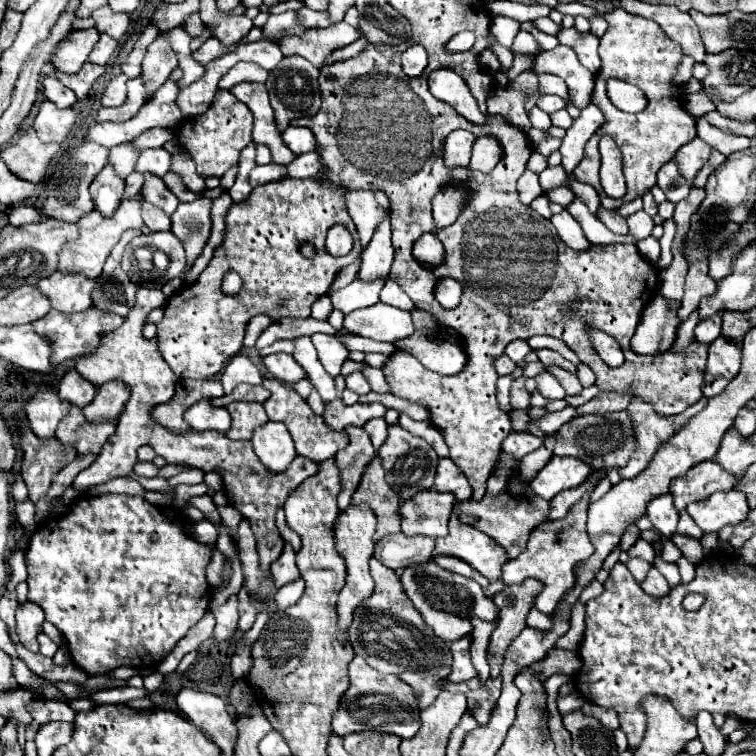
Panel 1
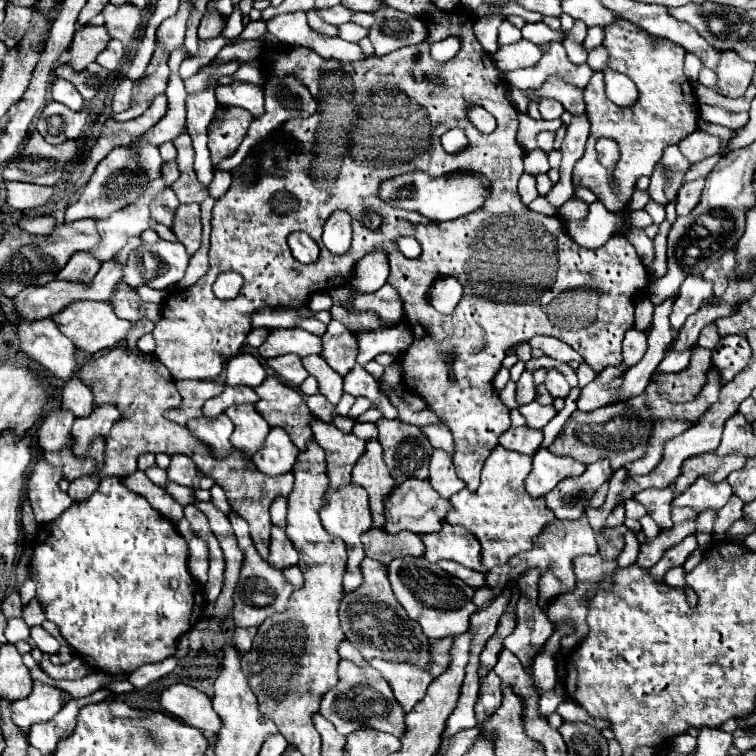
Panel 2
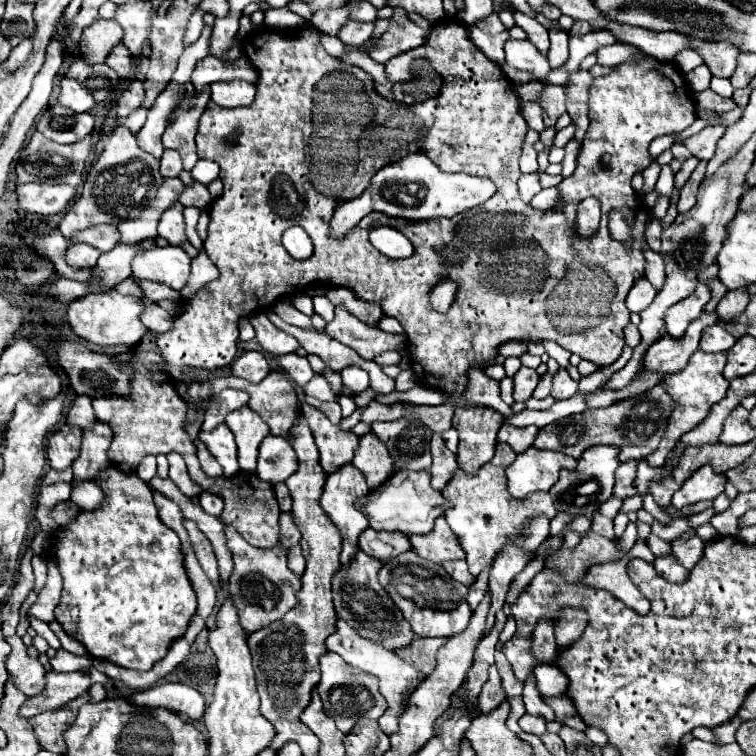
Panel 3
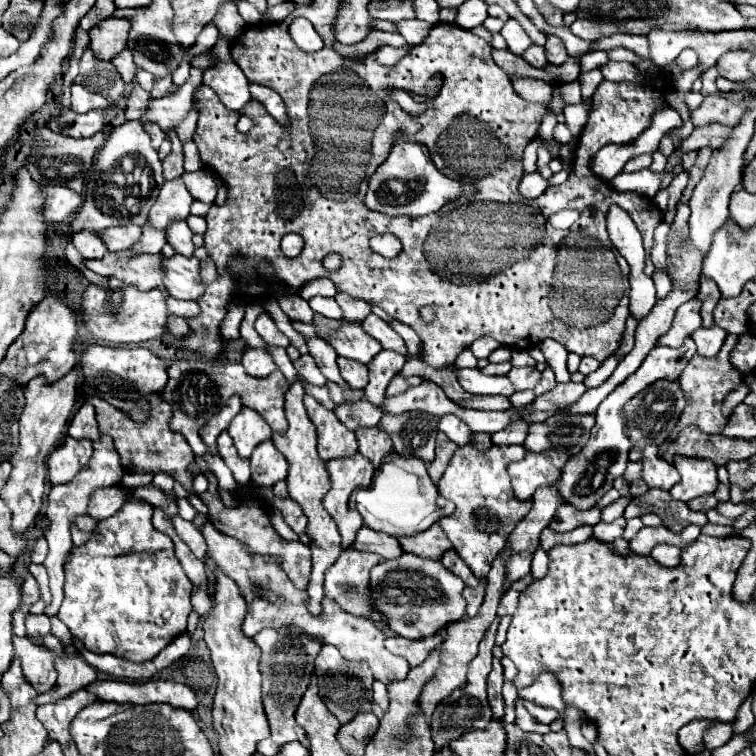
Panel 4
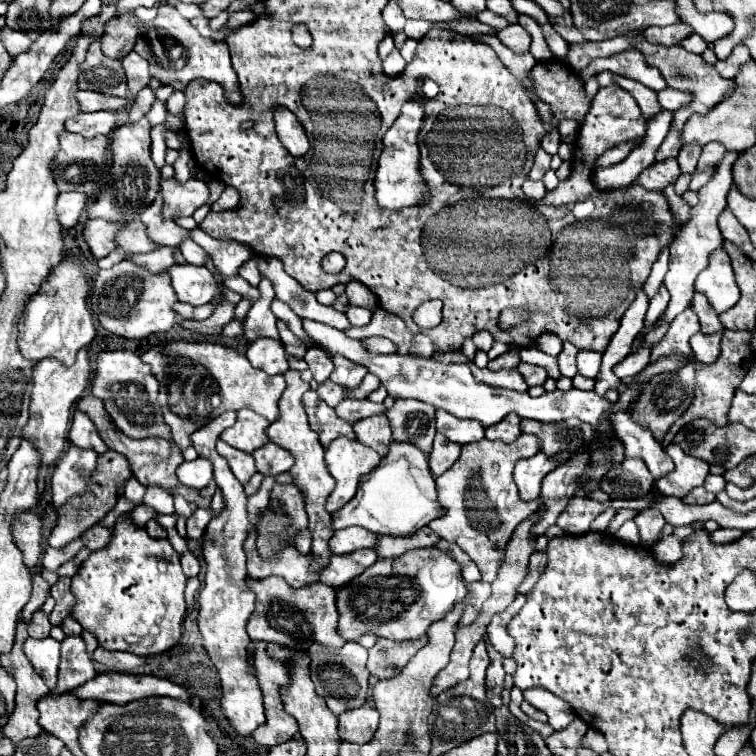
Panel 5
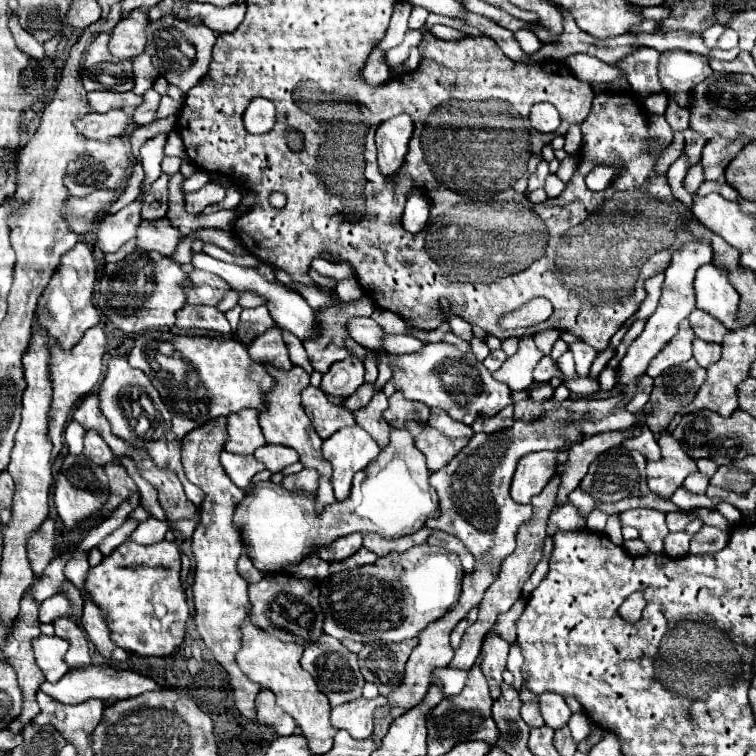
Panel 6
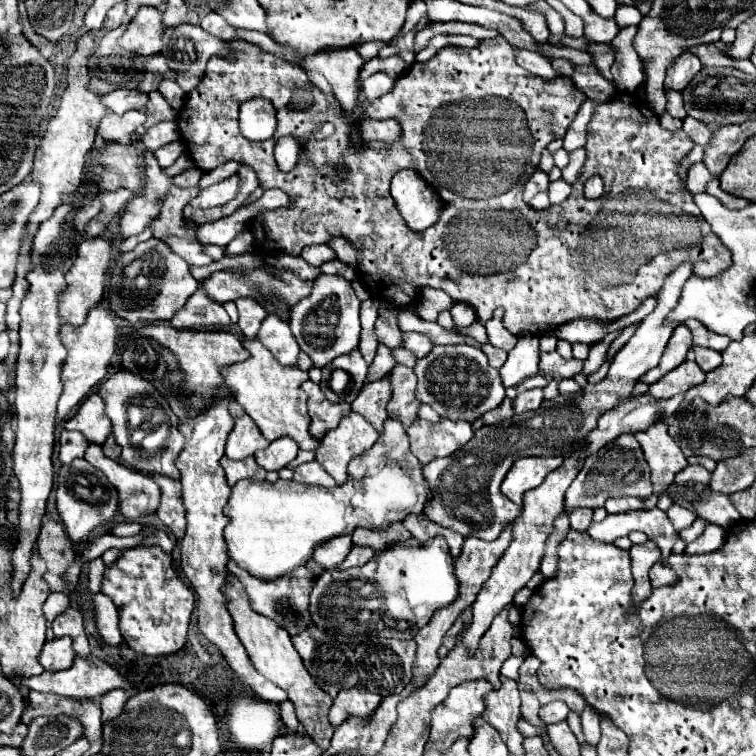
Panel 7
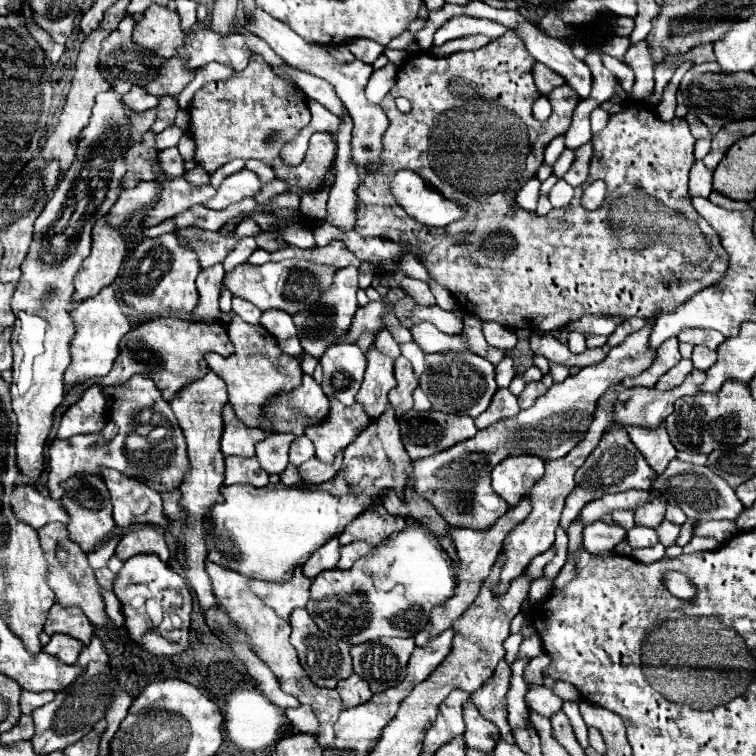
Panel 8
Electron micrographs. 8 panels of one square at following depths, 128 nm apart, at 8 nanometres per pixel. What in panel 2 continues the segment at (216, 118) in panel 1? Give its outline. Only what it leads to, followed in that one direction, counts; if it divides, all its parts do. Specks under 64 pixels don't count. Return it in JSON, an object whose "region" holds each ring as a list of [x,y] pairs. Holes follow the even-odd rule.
{"region":[[[224,108],[222,118],[214,118],[208,126],[208,150],[212,164],[220,164],[220,160],[232,156],[242,144],[246,130],[252,122],[252,116],[242,108]]]}

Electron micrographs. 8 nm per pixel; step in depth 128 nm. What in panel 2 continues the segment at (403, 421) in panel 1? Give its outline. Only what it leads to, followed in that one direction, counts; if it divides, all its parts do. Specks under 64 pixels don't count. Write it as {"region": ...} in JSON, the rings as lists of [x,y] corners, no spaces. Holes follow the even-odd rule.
{"region":[[[356,364],[346,376],[344,376],[344,392],[352,396],[366,396],[372,400],[372,404],[384,414],[384,418],[398,420],[398,410],[390,404],[390,400],[380,392],[380,386],[374,376],[370,376],[360,364]],[[440,422],[440,424],[430,424],[424,426],[422,432],[428,436],[428,440],[432,442],[434,448],[440,450],[448,450],[450,454],[454,454],[454,442],[452,442],[452,432],[448,432],[448,428]]]}

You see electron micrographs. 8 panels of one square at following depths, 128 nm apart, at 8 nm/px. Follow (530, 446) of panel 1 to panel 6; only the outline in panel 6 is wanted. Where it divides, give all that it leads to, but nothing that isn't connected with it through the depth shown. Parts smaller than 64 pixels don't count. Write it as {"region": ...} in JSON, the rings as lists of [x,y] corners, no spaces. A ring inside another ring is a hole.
{"region":[[[508,406],[504,408],[500,414],[496,414],[492,420],[476,420],[476,424],[472,426],[476,432],[486,432],[486,434],[492,434],[492,432],[500,432],[500,430],[508,430],[512,428],[514,424],[514,408]]]}

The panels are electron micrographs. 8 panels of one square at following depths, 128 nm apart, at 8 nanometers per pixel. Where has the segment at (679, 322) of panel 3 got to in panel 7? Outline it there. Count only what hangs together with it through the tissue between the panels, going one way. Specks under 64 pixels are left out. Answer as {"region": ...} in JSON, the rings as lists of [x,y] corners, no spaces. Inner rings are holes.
{"region":[[[680,324],[680,326],[674,330],[674,334],[672,334],[672,338],[670,338],[670,342],[668,342],[668,346],[666,346],[666,350],[664,350],[660,364],[658,364],[656,368],[648,370],[648,372],[640,378],[640,382],[654,384],[656,380],[660,380],[664,374],[668,374],[672,368],[680,366],[680,364],[686,360],[686,354],[688,354],[690,348],[692,348],[692,334],[690,334],[690,330],[688,330],[686,324]]]}

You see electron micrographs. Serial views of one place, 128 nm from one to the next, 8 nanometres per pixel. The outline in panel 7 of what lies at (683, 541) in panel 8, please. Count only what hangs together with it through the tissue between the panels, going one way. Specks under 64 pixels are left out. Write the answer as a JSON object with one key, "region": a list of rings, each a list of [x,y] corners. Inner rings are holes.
{"region":[[[698,518],[692,526],[688,526],[684,532],[680,532],[680,536],[684,536],[684,540],[688,540],[688,542],[694,542],[704,532],[704,528],[706,528],[706,522],[702,518]]]}

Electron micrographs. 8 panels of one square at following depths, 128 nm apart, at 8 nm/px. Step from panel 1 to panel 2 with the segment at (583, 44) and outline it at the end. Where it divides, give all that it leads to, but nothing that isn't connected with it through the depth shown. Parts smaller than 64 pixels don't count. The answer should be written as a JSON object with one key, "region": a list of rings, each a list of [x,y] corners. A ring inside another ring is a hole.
{"region":[[[544,22],[538,24],[526,24],[522,28],[522,36],[534,44],[546,44],[546,42],[562,42],[564,32],[560,30],[550,30]],[[598,46],[598,48],[594,48],[592,52],[588,52],[586,64],[588,64],[592,70],[604,70],[604,68],[606,68],[606,48],[604,48],[604,46]]]}

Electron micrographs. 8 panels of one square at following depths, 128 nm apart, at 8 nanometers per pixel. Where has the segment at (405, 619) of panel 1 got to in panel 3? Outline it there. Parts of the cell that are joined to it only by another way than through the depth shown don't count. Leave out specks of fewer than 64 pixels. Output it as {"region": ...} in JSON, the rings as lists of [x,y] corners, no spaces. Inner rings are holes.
{"region":[[[362,550],[354,556],[348,570],[340,570],[332,580],[332,594],[334,594],[334,606],[340,618],[348,622],[350,628],[356,630],[358,636],[364,636],[366,640],[374,640],[388,648],[390,652],[406,648],[414,640],[414,632],[410,624],[404,620],[402,610],[392,602],[388,592],[378,582],[378,572],[382,568],[382,562],[364,554]]]}

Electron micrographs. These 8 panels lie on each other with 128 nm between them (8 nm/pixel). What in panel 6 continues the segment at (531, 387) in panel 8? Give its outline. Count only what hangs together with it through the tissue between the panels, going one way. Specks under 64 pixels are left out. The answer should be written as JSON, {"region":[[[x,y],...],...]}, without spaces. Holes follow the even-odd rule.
{"region":[[[528,398],[528,400],[522,400],[522,402],[516,402],[514,404],[514,418],[516,420],[526,420],[526,422],[534,422],[542,416],[542,408],[540,408],[540,402]]]}

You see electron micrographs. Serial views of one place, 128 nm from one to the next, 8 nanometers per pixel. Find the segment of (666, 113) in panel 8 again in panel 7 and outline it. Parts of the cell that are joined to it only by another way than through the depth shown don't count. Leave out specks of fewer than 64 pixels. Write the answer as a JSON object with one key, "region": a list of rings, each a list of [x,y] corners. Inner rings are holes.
{"region":[[[684,52],[666,68],[664,86],[682,92],[700,70],[702,70],[702,64],[700,64],[698,56],[692,52]]]}

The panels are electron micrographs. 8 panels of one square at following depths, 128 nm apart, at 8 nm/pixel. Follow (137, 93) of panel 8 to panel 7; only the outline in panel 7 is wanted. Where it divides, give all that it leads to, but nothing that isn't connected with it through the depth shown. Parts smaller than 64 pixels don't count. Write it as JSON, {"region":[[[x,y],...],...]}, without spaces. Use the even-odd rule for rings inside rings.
{"region":[[[120,88],[102,96],[102,104],[114,114],[124,114],[128,110],[142,112],[146,108],[146,102],[148,102],[148,94],[140,94],[138,90],[126,90],[126,88]]]}

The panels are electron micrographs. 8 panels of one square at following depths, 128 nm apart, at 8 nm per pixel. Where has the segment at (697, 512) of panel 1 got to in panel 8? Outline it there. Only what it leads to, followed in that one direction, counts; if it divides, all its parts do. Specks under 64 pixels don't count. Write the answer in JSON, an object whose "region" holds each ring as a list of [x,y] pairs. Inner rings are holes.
{"region":[[[664,424],[658,428],[626,428],[626,432],[656,474],[662,474],[668,462],[676,458],[676,448],[672,446]]]}

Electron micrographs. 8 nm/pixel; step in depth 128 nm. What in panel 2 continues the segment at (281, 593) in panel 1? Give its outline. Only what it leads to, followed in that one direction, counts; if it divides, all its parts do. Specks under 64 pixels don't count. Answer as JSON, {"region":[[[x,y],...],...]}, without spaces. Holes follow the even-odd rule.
{"region":[[[298,566],[286,568],[282,574],[284,574],[284,580],[292,584],[292,588],[294,588],[294,590],[298,590],[298,588],[302,586],[302,572],[300,572],[300,568],[298,568]]]}

